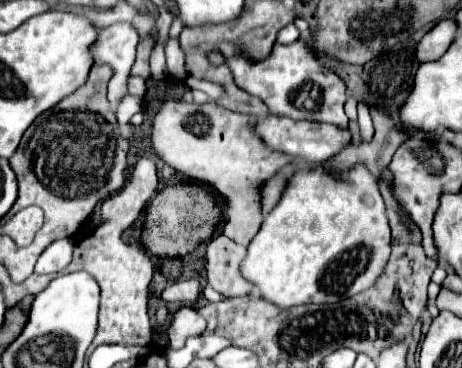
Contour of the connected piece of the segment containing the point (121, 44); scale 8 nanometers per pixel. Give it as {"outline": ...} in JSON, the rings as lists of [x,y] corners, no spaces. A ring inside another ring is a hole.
{"outline":[[[113,24],[97,34],[99,38],[91,46],[91,56],[95,64],[107,64],[113,70],[109,80],[109,92],[117,94],[117,100],[127,92],[125,82],[135,62],[135,48],[139,44],[139,34],[131,24]]]}

